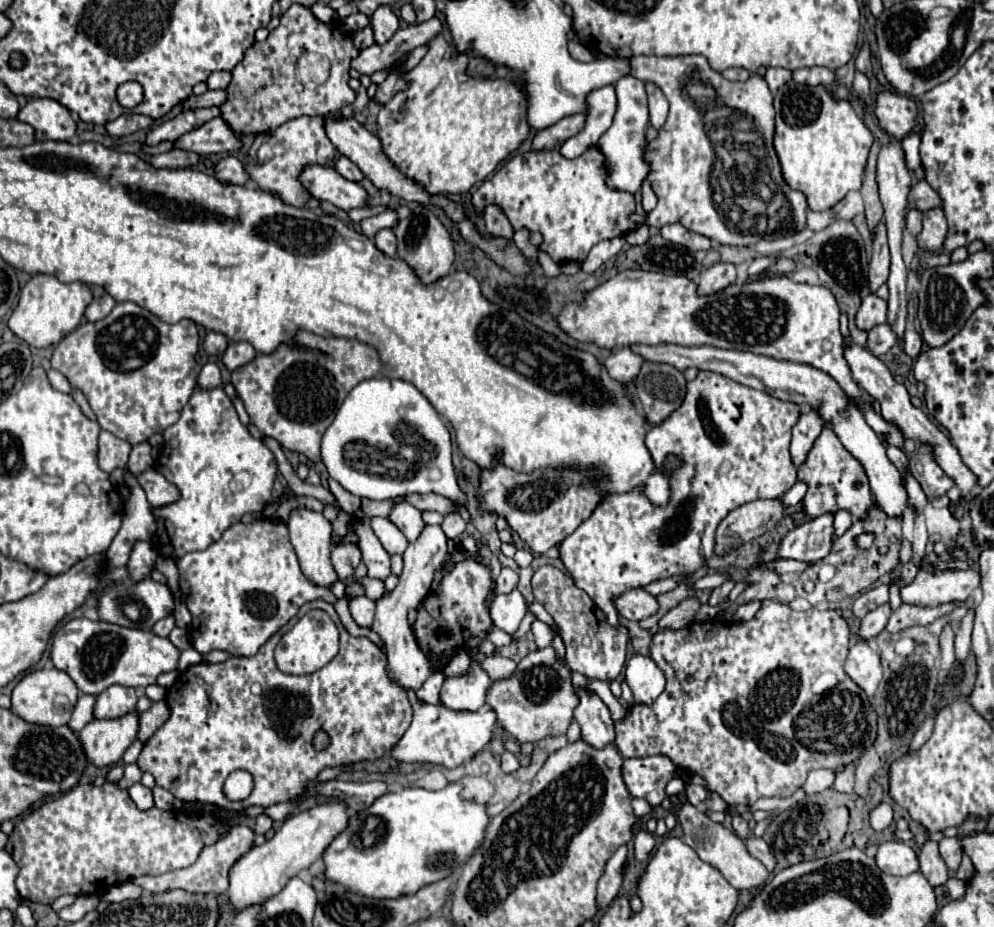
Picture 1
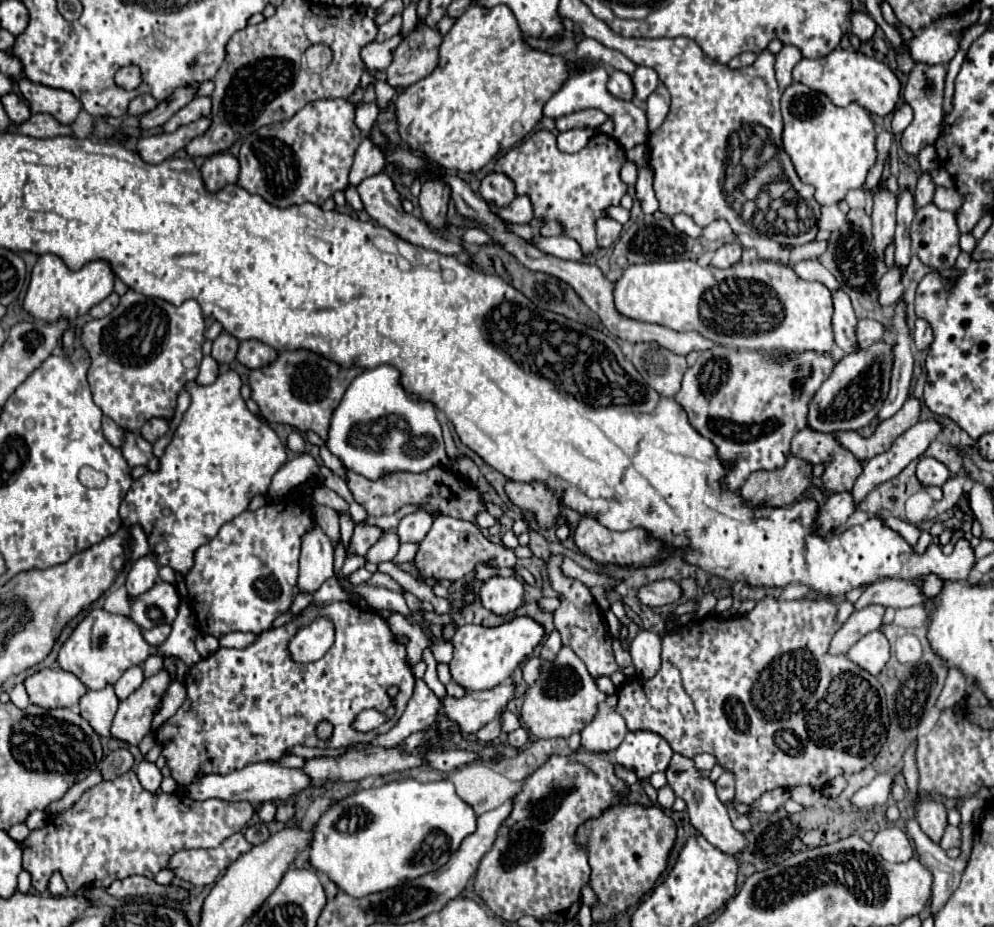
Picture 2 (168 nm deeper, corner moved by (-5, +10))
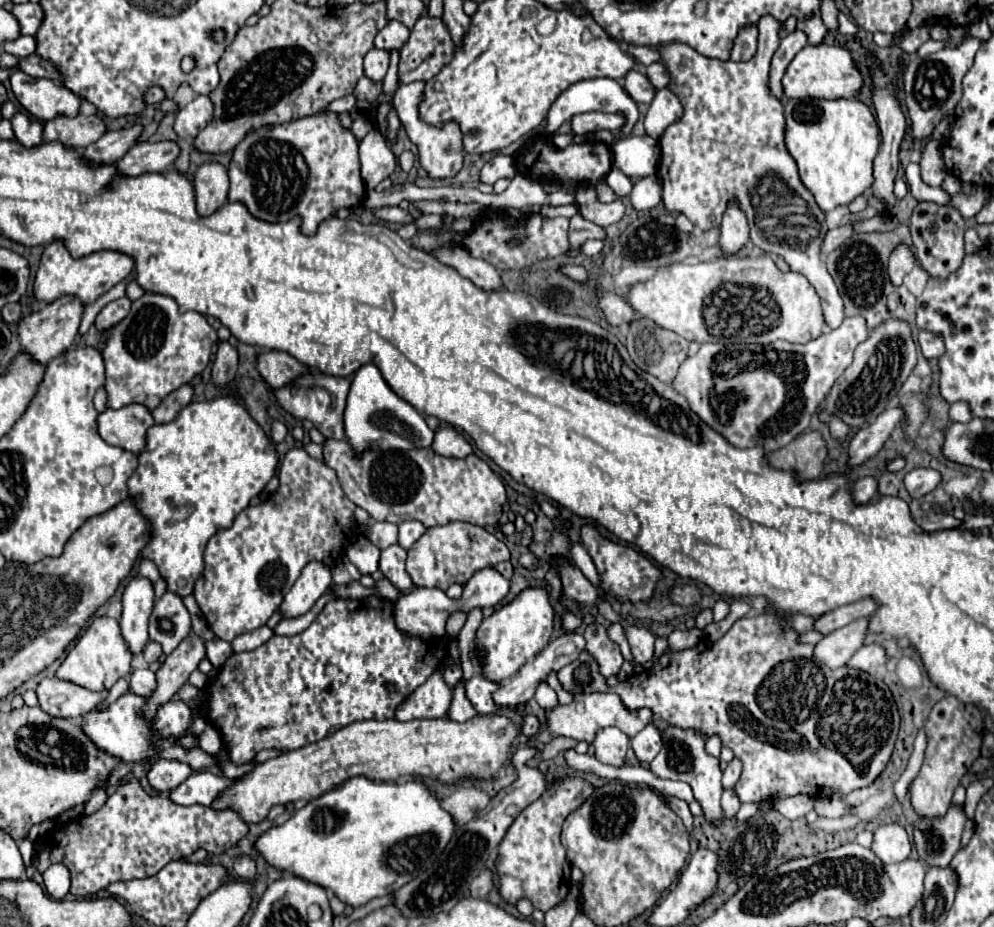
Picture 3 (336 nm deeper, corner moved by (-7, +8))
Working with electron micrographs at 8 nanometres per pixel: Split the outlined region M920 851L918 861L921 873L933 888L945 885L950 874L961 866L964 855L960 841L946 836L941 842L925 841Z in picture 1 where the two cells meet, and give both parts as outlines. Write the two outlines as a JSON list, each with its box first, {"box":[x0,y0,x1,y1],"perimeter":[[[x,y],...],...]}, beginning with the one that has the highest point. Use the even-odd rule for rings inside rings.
[{"box":[938,836,964,874],"perimeter":[[[944,836],[944,839],[938,842],[938,849],[943,862],[953,874],[961,866],[962,856],[964,855],[960,841],[955,837]]]},{"box":[918,840,952,888],"perimeter":[[[927,840],[921,847],[918,861],[921,873],[925,876],[933,888],[945,885],[948,877],[952,874],[939,854],[938,842]]]}]

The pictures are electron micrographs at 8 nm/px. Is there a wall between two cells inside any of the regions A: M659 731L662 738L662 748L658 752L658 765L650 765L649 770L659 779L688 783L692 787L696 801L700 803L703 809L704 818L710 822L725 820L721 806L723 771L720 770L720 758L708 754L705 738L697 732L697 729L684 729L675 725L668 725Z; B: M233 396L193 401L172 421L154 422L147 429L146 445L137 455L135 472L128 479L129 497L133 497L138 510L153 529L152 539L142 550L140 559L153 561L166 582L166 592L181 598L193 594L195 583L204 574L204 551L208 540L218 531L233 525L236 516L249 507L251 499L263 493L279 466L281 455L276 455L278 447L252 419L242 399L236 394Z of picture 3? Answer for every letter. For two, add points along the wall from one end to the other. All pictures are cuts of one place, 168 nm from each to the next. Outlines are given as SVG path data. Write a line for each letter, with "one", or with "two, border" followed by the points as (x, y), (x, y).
A: one
B: one

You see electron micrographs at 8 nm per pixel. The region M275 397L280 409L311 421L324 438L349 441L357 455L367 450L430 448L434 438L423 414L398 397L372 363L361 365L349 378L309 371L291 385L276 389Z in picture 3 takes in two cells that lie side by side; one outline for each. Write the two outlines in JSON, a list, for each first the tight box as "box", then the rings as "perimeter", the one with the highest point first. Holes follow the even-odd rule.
[{"box":[344,363,434,454],"perimeter":[[[372,363],[361,365],[350,378],[350,390],[344,412],[344,428],[347,441],[355,454],[367,450],[431,447],[434,433],[423,414],[394,393],[376,365]]]},{"box":[275,371,351,440],"perimeter":[[[309,371],[297,378],[291,385],[275,390],[278,407],[290,412],[299,420],[307,419],[324,435],[324,438],[347,440],[344,428],[344,412],[351,378],[333,377],[324,373]]]}]

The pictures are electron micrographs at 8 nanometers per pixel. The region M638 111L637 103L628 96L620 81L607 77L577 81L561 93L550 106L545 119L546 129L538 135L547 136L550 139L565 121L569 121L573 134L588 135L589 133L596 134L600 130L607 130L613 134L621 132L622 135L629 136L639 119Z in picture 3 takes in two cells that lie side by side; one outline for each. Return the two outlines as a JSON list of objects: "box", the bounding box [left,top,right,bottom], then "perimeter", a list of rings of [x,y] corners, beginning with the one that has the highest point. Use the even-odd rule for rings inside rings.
[{"box":[539,77,639,138],"perimeter":[[[599,77],[595,79],[587,79],[583,81],[577,81],[573,85],[570,85],[566,91],[561,93],[560,96],[556,98],[553,105],[550,106],[549,113],[546,116],[546,126],[539,136],[547,136],[547,138],[552,138],[554,134],[562,127],[565,121],[571,122],[574,115],[579,115],[580,113],[589,113],[591,111],[600,111],[602,113],[622,113],[624,115],[626,122],[622,126],[621,134],[629,136],[631,134],[632,128],[635,127],[639,119],[638,106],[637,103],[632,100],[632,97],[628,96],[628,93],[624,90],[622,83],[620,81],[609,79],[607,77]]]},{"box":[571,111,626,135],"perimeter":[[[591,111],[574,115],[571,119],[571,131],[573,134],[588,135],[596,134],[600,130],[611,131],[611,133],[621,132],[626,119],[622,113],[602,113]]]}]

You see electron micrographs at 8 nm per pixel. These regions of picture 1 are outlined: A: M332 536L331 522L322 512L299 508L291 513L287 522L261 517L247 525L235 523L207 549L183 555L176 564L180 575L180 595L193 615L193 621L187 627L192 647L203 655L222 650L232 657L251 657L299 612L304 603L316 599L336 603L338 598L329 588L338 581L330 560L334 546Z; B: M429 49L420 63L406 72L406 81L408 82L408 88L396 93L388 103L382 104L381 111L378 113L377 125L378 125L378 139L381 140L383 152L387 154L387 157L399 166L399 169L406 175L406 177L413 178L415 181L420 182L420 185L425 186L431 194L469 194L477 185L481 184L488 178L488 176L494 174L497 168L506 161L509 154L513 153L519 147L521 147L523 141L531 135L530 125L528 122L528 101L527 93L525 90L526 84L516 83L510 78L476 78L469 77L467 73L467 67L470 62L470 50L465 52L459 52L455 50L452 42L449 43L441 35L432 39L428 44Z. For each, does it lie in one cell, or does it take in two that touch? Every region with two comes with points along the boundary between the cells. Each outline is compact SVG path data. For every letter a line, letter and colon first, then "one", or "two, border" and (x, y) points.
A: two, border (286, 522), (289, 541), (296, 554), (302, 574), (314, 584), (328, 587)
B: one

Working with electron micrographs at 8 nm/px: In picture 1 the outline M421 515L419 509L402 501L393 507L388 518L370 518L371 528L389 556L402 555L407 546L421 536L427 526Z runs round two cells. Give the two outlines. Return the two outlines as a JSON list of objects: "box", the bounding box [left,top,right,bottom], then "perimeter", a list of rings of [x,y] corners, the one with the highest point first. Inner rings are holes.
[{"box":[388,501,427,544],"perimeter":[[[402,501],[393,507],[388,518],[405,535],[406,541],[411,544],[421,536],[421,532],[427,526],[421,515],[422,512],[419,509],[413,507],[408,501]]]},{"box":[370,517,409,556],"perimeter":[[[372,517],[370,518],[370,525],[389,556],[402,555],[405,552],[409,543],[406,541],[405,535],[389,518]]]}]

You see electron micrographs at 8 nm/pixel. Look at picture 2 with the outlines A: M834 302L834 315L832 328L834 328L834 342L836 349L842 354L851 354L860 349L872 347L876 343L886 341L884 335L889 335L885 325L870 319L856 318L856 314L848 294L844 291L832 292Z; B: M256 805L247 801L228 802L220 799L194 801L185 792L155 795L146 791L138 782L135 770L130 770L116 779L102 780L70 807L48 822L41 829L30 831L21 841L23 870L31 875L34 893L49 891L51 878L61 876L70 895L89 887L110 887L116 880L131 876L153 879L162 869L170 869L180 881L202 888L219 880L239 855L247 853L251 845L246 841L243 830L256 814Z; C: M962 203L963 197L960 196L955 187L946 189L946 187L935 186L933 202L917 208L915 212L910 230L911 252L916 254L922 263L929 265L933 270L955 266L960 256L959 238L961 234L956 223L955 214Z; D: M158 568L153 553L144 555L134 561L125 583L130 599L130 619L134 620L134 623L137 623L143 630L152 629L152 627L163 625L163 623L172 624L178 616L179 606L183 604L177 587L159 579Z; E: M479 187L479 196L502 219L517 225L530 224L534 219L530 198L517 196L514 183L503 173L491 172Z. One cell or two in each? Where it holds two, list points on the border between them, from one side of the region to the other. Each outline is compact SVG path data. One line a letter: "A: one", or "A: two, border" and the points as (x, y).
A: two, border (858, 320), (854, 328), (854, 335), (857, 344), (861, 347)
B: two, border (242, 832), (238, 831), (230, 834), (213, 847), (178, 850), (168, 860), (165, 867)
C: two, border (932, 202), (940, 208), (951, 210), (955, 213)
D: two, border (158, 578), (146, 590), (129, 597)
E: two, border (517, 196), (506, 206), (499, 207), (492, 203), (490, 204)

